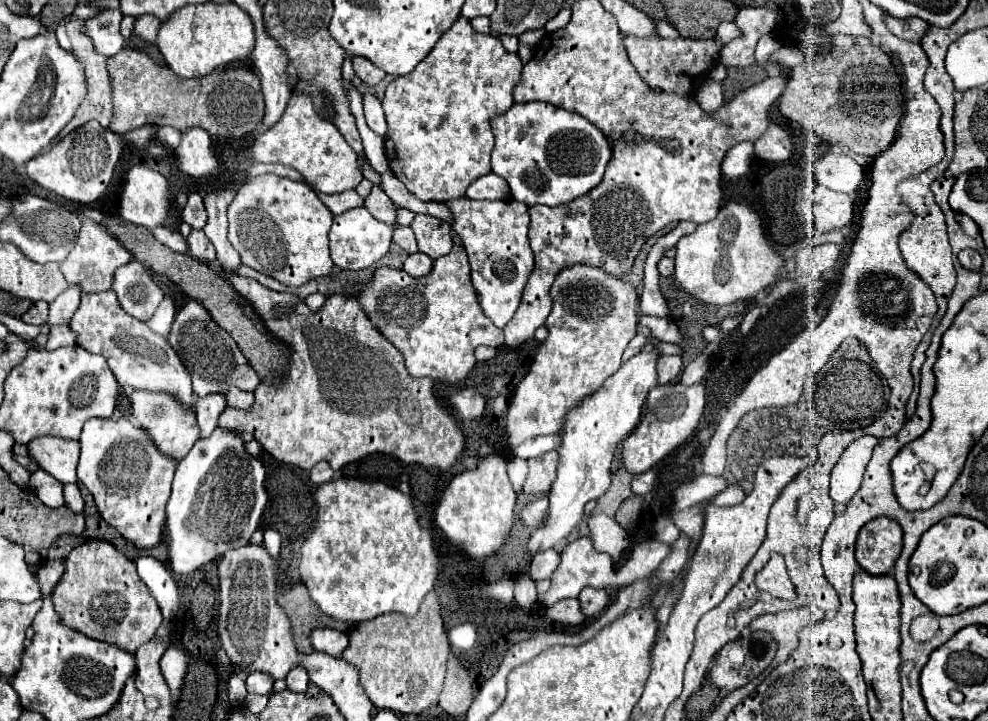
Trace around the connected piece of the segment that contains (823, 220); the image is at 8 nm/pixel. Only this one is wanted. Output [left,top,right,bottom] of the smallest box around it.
[814,186,852,232]

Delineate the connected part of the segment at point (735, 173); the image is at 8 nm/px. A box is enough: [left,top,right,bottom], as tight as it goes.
[722,142,754,180]

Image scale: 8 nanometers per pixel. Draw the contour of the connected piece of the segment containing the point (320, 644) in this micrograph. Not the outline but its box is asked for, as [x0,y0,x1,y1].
[310,628,348,656]

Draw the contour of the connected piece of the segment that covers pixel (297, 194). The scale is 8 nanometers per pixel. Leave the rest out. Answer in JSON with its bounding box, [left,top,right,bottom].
[228,174,332,286]

